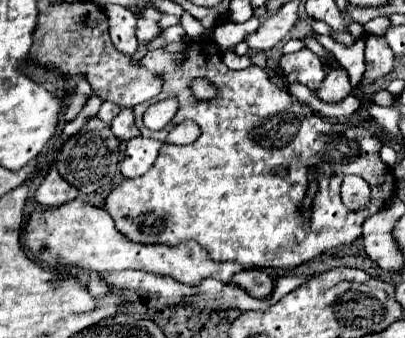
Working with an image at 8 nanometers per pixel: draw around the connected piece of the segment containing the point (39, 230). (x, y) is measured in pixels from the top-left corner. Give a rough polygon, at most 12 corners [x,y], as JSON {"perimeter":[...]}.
{"perimeter":[[79,199],[39,207],[29,257],[93,273],[139,269],[229,285],[237,263],[215,263],[197,241],[141,245],[105,209]]}

